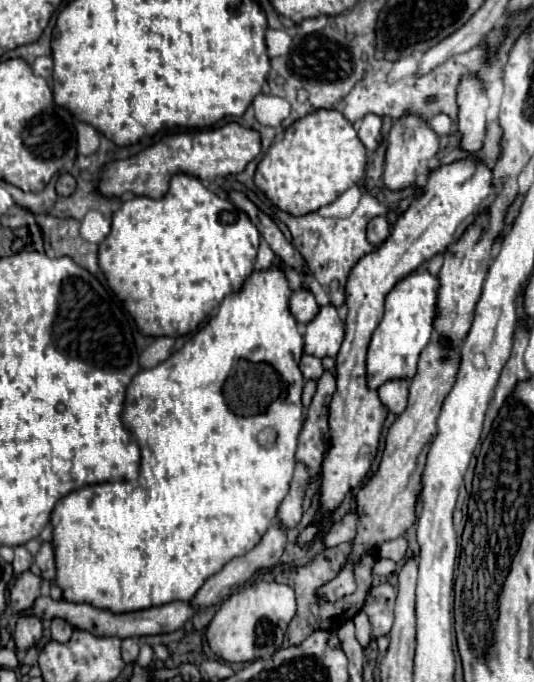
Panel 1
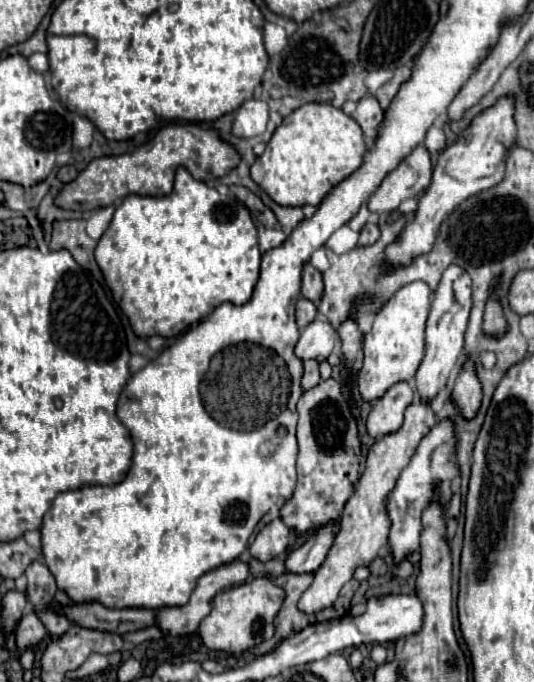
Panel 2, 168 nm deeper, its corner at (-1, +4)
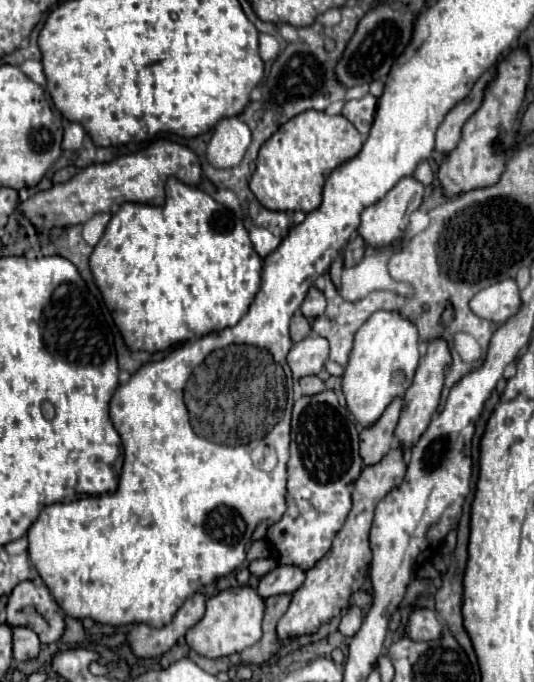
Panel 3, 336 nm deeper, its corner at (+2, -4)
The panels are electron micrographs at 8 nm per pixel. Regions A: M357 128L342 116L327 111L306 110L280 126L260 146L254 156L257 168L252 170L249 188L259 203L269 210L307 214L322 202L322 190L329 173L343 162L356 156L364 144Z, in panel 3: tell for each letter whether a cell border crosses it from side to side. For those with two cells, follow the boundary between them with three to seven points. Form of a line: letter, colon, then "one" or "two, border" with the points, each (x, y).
A: one

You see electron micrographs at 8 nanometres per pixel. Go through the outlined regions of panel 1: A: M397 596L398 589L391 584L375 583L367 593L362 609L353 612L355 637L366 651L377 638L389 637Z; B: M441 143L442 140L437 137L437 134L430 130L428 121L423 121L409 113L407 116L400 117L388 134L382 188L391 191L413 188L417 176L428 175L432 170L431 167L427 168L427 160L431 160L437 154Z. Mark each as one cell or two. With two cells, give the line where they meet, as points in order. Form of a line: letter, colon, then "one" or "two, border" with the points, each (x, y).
A: two, border (362, 609), (370, 622), (370, 639), (372, 641)
B: one

